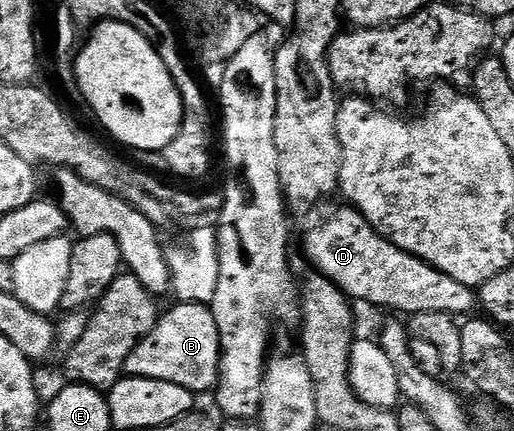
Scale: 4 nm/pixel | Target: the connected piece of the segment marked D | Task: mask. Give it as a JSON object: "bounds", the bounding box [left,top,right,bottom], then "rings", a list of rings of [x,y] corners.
{"bounds":[306,209,476,316],"rings":[[[345,209],[336,211],[334,218],[320,223],[315,230],[307,232],[306,254],[310,257],[311,264],[314,265],[311,267],[339,286],[347,298],[355,303],[367,302],[370,306],[387,306],[390,310],[399,310],[400,313],[406,314],[405,316],[424,312],[440,312],[455,316],[461,316],[461,314],[470,316],[475,313],[476,294],[471,287],[460,284],[460,280],[452,280],[452,276],[440,272],[426,262],[421,262],[416,256],[404,252],[396,244],[392,244],[381,234],[376,233],[370,226],[370,221],[359,210]]]}

